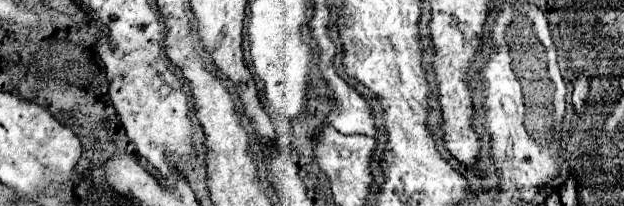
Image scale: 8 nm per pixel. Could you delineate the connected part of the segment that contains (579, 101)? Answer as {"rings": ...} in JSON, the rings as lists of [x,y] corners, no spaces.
{"rings":[[[579,76],[577,82],[575,82],[575,90],[573,90],[573,106],[575,106],[579,112],[583,112],[583,108],[585,108],[585,96],[587,96],[587,92],[589,92],[587,84],[589,84],[589,82],[587,82],[585,76]]]}

